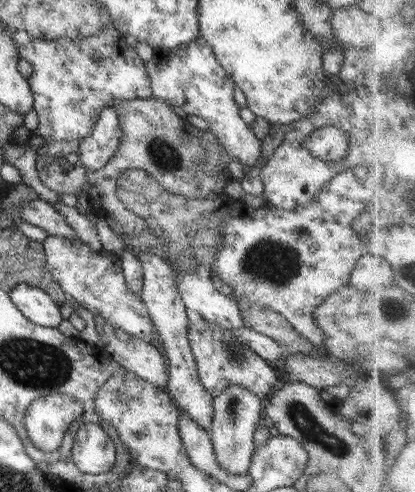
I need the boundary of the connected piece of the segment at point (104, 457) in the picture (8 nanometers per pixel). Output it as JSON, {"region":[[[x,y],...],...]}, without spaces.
{"region":[[[84,423],[74,436],[72,460],[86,474],[111,471],[117,460],[115,442],[101,425]]]}

